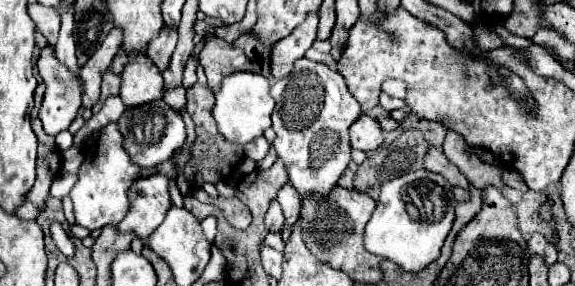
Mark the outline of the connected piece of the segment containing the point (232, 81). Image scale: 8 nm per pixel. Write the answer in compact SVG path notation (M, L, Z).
M233 73L223 79L221 89L215 93L213 117L217 121L219 133L227 141L245 145L255 137L263 135L267 127L271 127L271 111L275 107L275 101L269 95L269 87L271 87L269 79L257 73Z

